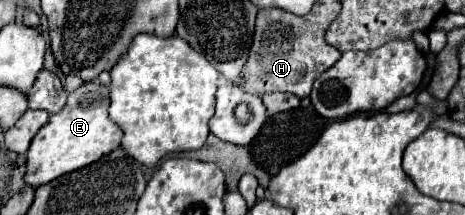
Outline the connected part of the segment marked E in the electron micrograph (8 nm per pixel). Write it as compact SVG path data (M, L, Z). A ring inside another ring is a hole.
M97 81L83 83L79 89L69 93L65 107L59 113L51 115L49 123L33 137L27 151L27 171L23 181L31 187L39 187L65 173L87 167L119 147L123 131L109 119L107 107L109 89Z

